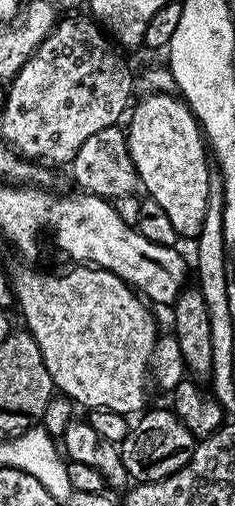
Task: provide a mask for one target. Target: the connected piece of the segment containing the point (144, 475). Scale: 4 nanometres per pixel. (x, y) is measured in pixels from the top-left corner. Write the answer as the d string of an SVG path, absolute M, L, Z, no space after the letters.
M173 410L149 411L137 420L138 424L135 422L131 426L126 439L120 445L124 469L135 484L155 483L184 469L196 446L194 435L188 433L188 429L184 429L182 422L174 416Z

